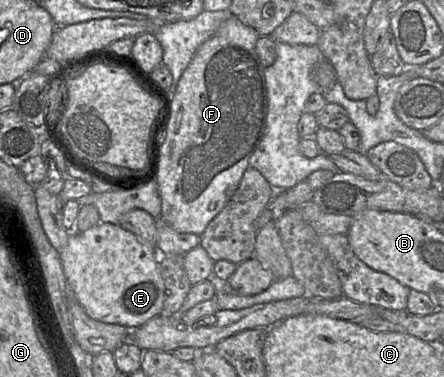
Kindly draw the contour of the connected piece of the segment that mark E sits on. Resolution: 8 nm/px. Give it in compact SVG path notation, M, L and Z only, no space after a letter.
M100 222L84 232L70 232L60 260L67 283L92 319L134 330L161 314L164 282L159 254L119 224Z

